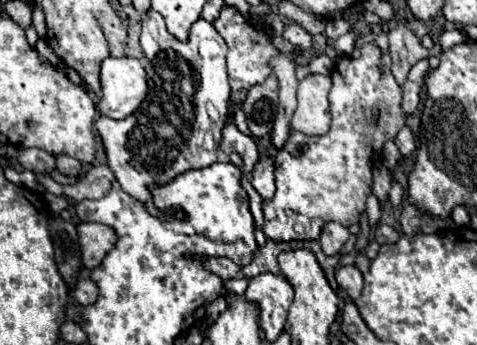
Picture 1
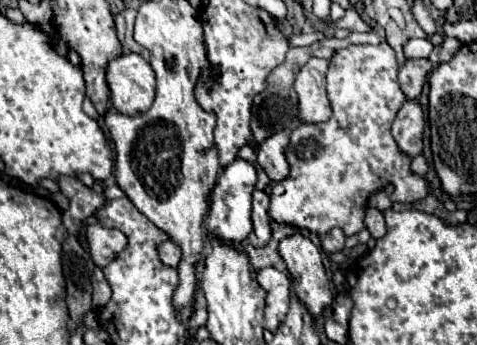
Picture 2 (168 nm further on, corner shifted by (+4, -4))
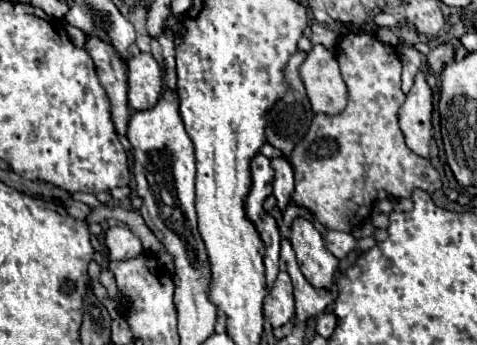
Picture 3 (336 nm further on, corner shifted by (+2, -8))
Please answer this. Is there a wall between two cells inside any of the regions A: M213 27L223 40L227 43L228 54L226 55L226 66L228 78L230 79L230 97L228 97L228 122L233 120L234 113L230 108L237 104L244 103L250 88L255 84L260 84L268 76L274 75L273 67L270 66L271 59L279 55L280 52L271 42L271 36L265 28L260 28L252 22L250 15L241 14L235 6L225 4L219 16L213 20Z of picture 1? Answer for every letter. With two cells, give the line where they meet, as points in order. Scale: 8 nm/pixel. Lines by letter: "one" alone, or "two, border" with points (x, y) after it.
A: one

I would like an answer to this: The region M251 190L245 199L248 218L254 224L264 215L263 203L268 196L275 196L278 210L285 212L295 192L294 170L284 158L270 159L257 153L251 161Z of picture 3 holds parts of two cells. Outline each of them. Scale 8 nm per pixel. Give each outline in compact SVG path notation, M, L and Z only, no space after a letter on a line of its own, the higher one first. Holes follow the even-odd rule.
M261 153L253 157L250 170L252 185L245 199L245 209L248 218L256 224L264 215L263 203L273 194L274 170L271 159Z
M284 158L271 159L274 170L273 194L277 200L278 210L285 212L295 192L294 170L290 161Z

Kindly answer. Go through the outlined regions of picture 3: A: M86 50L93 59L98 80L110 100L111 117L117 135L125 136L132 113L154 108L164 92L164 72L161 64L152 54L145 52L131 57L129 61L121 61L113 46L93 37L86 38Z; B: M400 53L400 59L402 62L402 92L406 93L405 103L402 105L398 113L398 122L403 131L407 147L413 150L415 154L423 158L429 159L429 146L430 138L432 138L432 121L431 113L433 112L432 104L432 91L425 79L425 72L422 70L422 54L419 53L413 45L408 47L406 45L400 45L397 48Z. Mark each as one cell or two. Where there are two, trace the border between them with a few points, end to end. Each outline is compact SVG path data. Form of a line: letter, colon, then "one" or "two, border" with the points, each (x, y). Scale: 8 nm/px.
A: two, border (125, 62), (128, 108), (132, 112)
B: two, border (422, 70), (414, 76), (408, 93)

